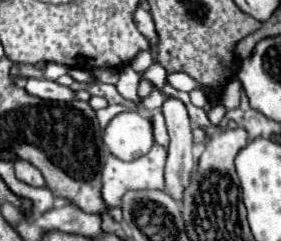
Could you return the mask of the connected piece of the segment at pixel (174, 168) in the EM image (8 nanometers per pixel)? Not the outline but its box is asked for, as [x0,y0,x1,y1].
[163,99,193,201]

